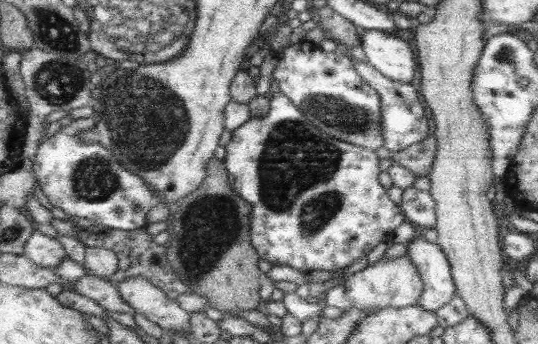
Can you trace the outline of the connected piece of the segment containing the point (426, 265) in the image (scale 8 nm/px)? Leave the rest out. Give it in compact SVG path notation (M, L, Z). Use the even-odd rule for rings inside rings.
M417 235L410 241L406 255L410 256L423 282L423 295L416 304L424 311L436 312L455 293L447 259L437 245Z

